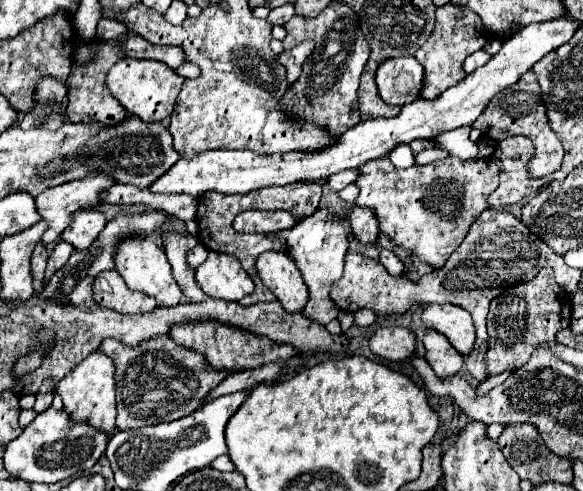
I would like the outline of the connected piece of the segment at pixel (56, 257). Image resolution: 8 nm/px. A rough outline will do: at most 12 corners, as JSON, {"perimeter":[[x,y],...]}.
{"perimeter":[[57,242],[53,254],[49,256],[45,280],[63,268],[71,256],[73,248],[67,242]]}

